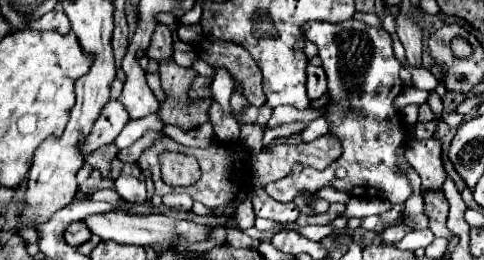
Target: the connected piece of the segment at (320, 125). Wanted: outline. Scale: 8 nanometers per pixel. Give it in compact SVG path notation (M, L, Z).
M324 117L316 119L316 121L310 121L310 125L302 131L302 133L294 133L286 139L274 139L270 142L270 145L276 145L276 143L300 143L300 141L310 141L310 139L318 139L322 135L328 133L328 121Z

